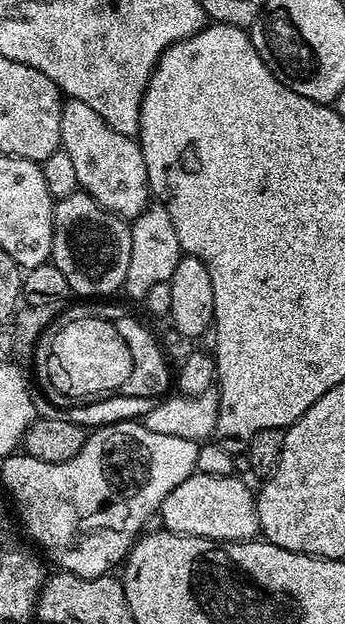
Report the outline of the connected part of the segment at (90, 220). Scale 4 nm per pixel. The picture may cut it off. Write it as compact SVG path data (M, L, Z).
M78 190L53 205L53 254L51 263L67 278L70 293L109 296L125 287L127 262L131 262L130 225L111 214L95 198Z

